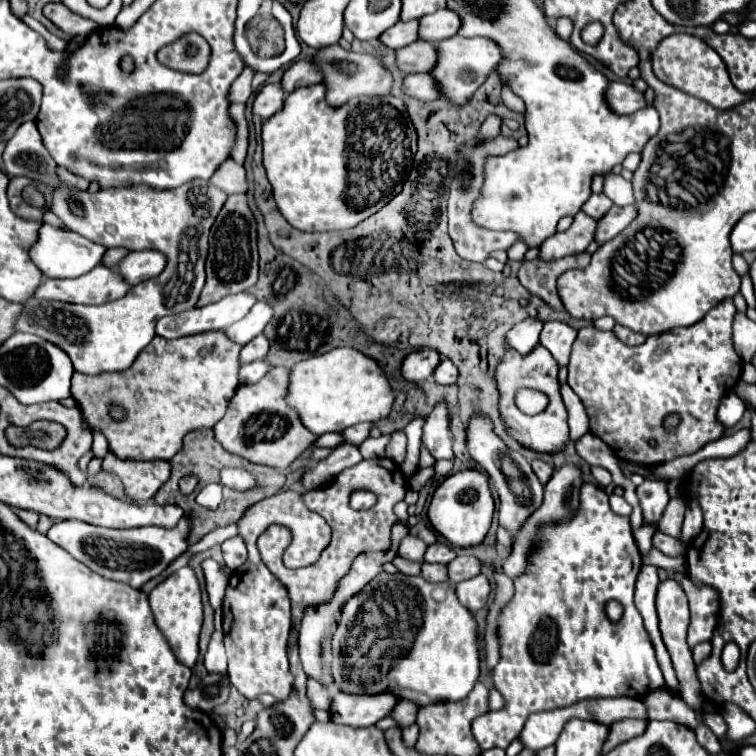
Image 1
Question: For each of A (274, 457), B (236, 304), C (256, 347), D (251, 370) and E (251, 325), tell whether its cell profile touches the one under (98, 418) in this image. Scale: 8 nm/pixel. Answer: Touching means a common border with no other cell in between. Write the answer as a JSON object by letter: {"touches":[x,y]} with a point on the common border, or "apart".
{"A":{"touches":[227,407]},"B":{"touches":[188,335]},"C":{"touches":[239,356]},"D":{"touches":[237,375]},"E":{"touches":[231,340]}}

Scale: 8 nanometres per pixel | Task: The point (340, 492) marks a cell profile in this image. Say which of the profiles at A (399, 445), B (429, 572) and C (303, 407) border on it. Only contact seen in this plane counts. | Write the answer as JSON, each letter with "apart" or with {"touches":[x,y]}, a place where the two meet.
{"A":{"touches":[392,461]},"B":"apart","C":"apart"}

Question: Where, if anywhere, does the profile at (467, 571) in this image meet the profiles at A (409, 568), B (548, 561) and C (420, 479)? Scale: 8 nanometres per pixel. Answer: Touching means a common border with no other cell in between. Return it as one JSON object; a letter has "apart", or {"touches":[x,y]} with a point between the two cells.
{"A":"apart","B":"apart","C":"apart"}

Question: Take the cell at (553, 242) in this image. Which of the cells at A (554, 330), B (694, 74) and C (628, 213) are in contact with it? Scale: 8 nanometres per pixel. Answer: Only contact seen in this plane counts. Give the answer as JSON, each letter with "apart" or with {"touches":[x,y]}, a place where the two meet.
{"A":"apart","B":"apart","C":{"touches":[595,229]}}

